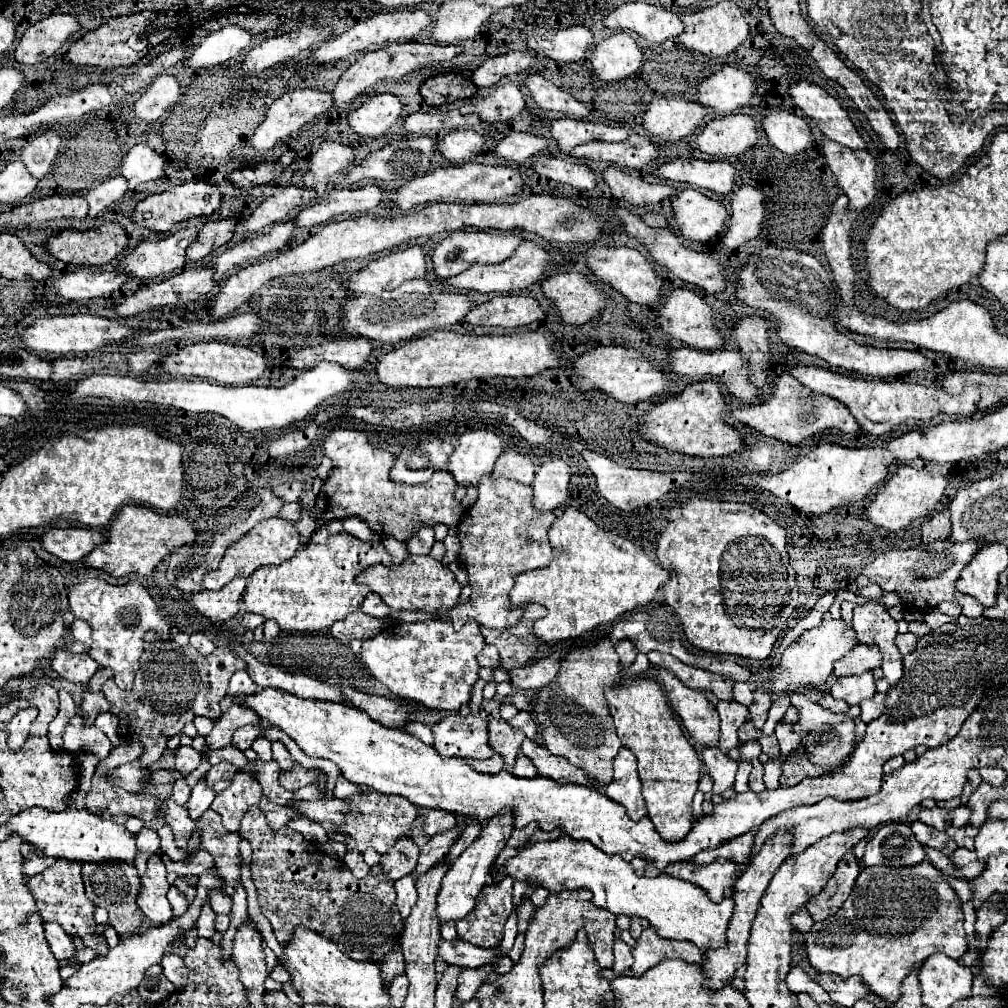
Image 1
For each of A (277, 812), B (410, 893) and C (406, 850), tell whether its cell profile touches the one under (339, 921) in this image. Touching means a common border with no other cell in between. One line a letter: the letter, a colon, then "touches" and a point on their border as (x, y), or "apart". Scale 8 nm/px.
A: touches (266, 821)
B: touches (395, 902)
C: touches (388, 877)

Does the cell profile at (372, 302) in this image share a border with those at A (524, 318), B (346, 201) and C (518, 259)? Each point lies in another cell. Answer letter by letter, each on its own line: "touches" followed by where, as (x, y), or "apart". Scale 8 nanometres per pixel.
A: touches (468, 312)
B: apart
C: touches (457, 290)

